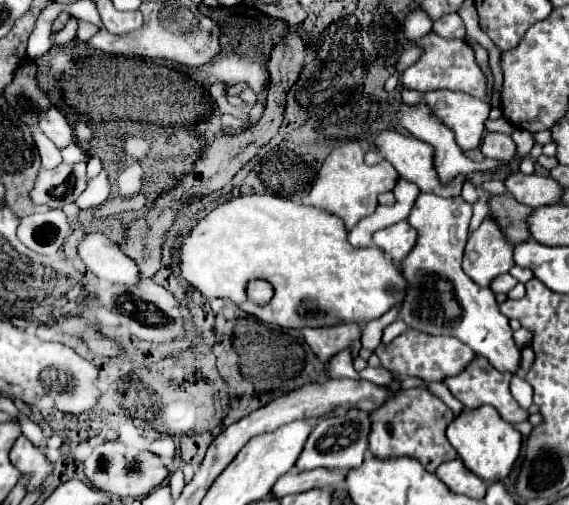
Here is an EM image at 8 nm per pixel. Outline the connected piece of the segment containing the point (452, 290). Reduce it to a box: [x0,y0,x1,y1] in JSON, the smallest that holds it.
[400,192,520,374]

